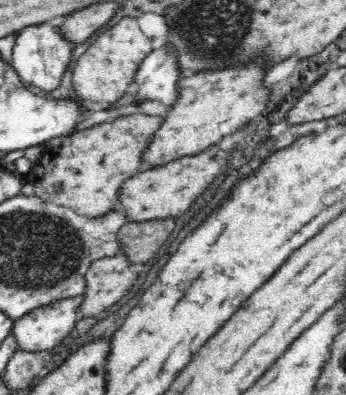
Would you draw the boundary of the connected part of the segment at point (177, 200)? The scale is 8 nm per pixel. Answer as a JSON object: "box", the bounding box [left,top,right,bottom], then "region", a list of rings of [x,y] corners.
{"box":[118,145,226,223],"region":[[[212,145],[196,156],[182,157],[161,167],[144,169],[137,175],[122,182],[118,190],[118,207],[126,223],[137,223],[156,219],[177,217],[196,202],[196,198],[208,190],[208,186],[220,176],[226,164],[226,151]]]}

